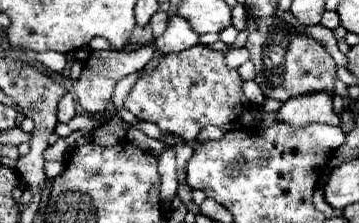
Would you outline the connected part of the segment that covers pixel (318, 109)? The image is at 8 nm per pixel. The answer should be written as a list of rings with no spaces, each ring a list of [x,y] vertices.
[[[309,94],[291,98],[281,104],[277,112],[277,120],[293,126],[295,130],[313,122],[339,126],[341,118],[333,112],[333,98],[329,94]]]

